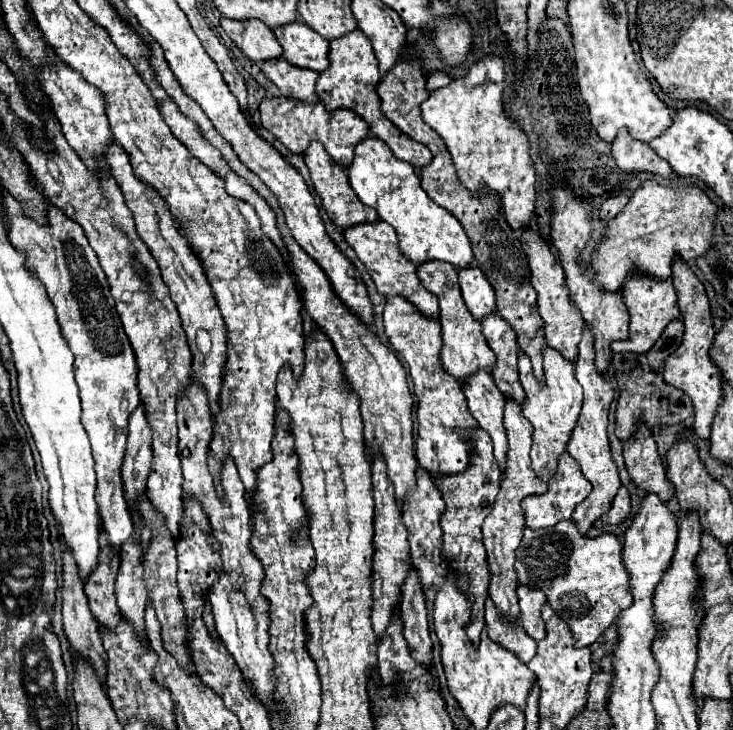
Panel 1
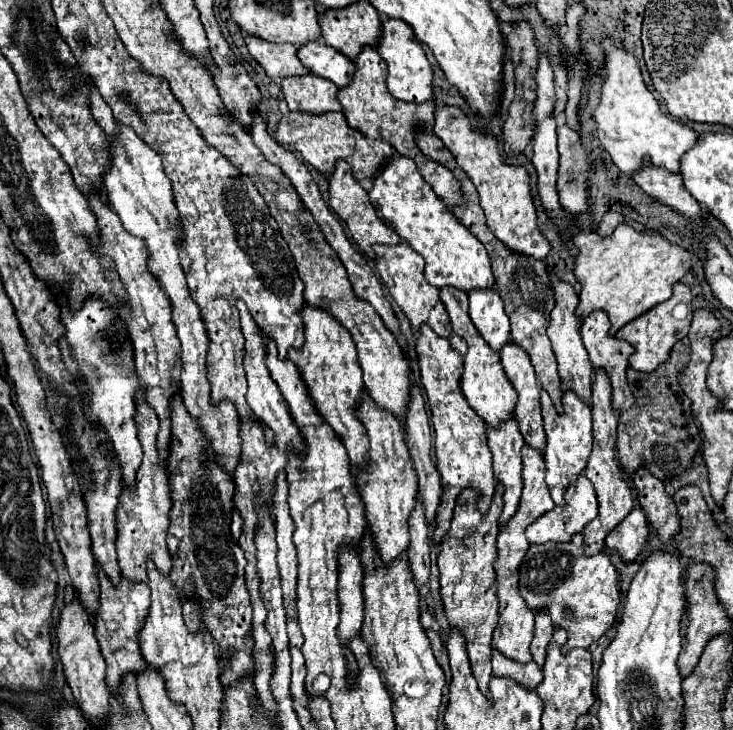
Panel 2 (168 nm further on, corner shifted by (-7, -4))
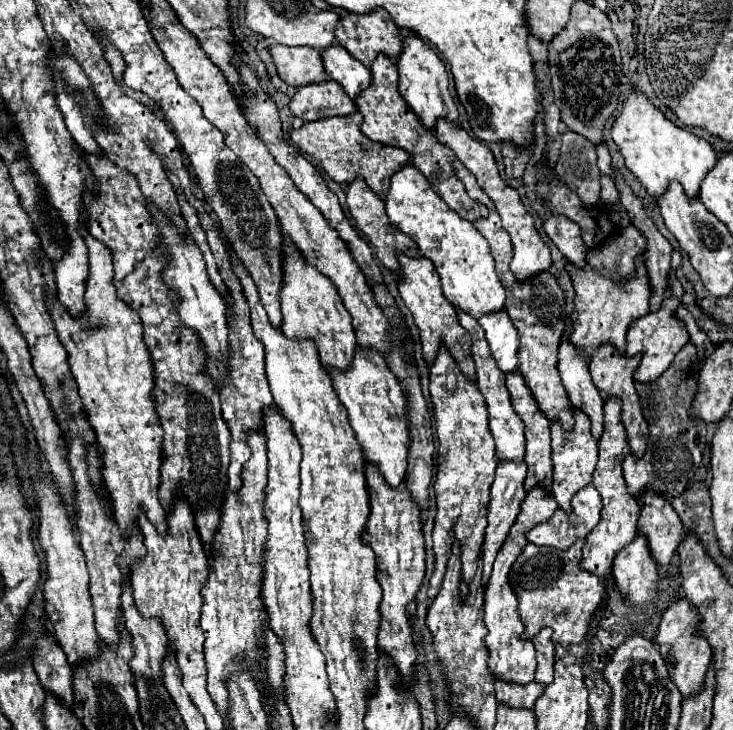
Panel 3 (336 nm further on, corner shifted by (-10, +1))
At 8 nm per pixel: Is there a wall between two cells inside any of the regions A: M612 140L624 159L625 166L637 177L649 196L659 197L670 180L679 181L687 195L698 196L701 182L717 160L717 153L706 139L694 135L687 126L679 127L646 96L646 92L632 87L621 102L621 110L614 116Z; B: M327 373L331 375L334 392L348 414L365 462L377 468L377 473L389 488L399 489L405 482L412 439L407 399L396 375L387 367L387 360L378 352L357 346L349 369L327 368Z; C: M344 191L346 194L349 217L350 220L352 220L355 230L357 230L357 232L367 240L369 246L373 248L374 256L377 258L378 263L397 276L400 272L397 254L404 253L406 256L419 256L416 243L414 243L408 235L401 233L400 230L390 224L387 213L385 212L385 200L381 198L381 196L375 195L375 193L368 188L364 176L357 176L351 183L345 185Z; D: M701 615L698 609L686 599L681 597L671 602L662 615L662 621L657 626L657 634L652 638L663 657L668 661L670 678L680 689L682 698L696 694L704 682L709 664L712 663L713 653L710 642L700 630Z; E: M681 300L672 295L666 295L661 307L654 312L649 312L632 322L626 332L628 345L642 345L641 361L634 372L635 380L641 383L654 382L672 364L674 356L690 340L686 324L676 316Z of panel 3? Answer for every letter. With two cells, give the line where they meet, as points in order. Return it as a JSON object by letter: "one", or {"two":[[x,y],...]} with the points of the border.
{"A":"one","B":"one","C":"one","D":"one","E":"one"}

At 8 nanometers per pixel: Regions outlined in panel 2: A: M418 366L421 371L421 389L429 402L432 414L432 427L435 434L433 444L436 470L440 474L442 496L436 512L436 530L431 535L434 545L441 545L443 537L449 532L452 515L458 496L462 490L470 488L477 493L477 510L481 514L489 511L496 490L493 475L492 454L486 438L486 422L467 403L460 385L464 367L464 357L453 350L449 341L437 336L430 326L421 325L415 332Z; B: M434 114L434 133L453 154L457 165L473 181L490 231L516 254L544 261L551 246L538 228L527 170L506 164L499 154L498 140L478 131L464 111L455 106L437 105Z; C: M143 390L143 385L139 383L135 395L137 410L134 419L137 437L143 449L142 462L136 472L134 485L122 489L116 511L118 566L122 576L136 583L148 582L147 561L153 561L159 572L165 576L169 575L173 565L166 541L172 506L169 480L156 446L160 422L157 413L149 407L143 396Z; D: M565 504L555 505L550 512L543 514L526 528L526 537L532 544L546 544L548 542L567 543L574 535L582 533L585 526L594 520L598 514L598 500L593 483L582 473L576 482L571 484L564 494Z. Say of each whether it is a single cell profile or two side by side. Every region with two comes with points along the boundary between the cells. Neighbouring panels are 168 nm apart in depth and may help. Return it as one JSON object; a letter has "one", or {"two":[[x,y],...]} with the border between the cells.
{"A":"one","B":"one","C":"one","D":"one"}

